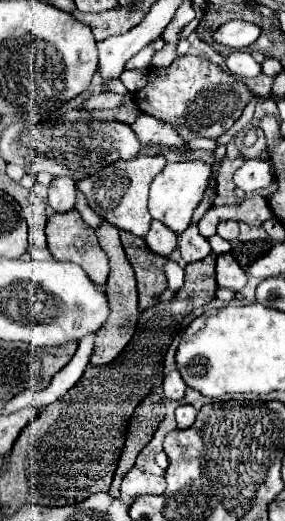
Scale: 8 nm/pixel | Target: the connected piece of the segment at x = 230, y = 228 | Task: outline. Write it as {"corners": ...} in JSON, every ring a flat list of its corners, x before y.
{"corners":[[227,220,227,222,221,222,219,228,217,228,217,234,225,240,235,240,239,236,239,222,237,220]]}

